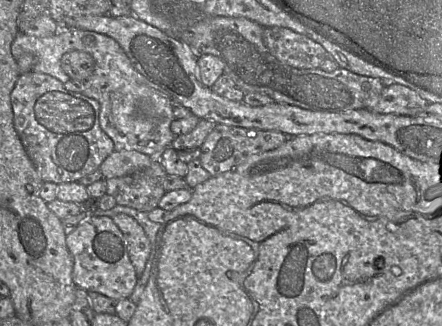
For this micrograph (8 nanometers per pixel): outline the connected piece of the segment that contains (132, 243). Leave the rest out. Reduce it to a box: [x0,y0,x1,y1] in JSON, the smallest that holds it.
[113,214,151,278]

